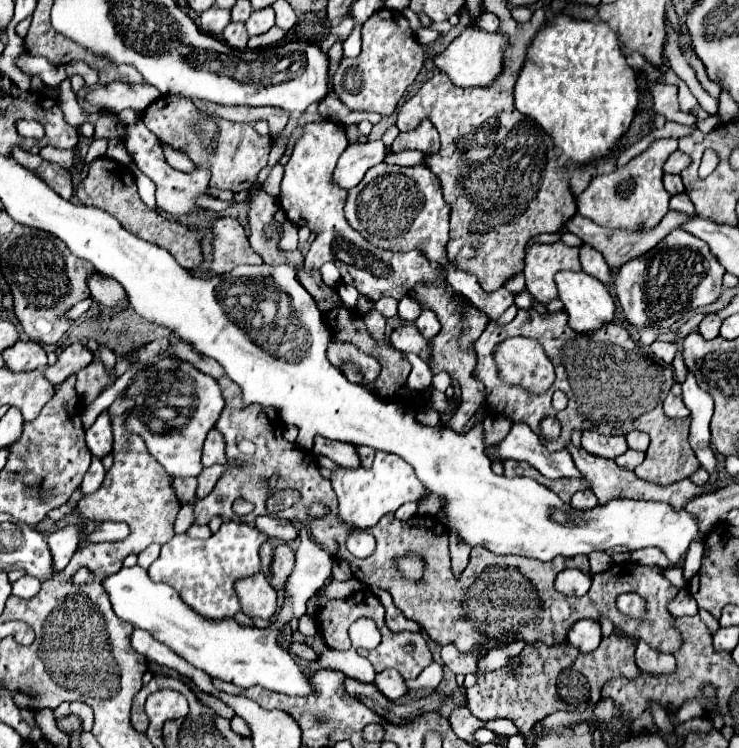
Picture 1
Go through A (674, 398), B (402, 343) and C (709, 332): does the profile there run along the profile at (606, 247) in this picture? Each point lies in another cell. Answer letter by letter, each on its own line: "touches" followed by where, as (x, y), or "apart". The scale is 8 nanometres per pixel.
A: apart
B: apart
C: apart

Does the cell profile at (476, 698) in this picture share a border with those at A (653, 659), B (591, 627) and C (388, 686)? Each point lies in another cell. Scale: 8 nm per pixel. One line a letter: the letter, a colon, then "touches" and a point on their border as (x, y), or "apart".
A: touches (634, 658)
B: touches (580, 650)
C: apart

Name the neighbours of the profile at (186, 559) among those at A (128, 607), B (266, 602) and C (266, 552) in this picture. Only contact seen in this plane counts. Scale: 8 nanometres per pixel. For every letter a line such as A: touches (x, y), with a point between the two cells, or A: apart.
A: touches (185, 602)
B: touches (237, 591)
C: touches (260, 557)

